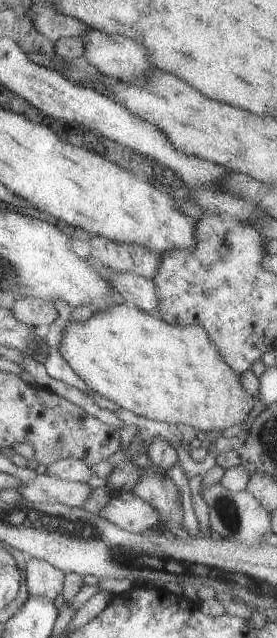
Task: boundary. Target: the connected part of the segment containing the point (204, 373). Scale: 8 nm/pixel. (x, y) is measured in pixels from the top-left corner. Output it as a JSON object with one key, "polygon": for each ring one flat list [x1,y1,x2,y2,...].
{"polygon":[[123,303,92,314,85,322,69,321,58,334,61,336,61,342,57,343,61,358,87,388,134,415,155,422,190,426,204,436,206,432,222,431,245,422,254,405,255,398,241,388,239,375,221,359,213,340,209,340,207,332,200,327,166,324,152,313]]}

